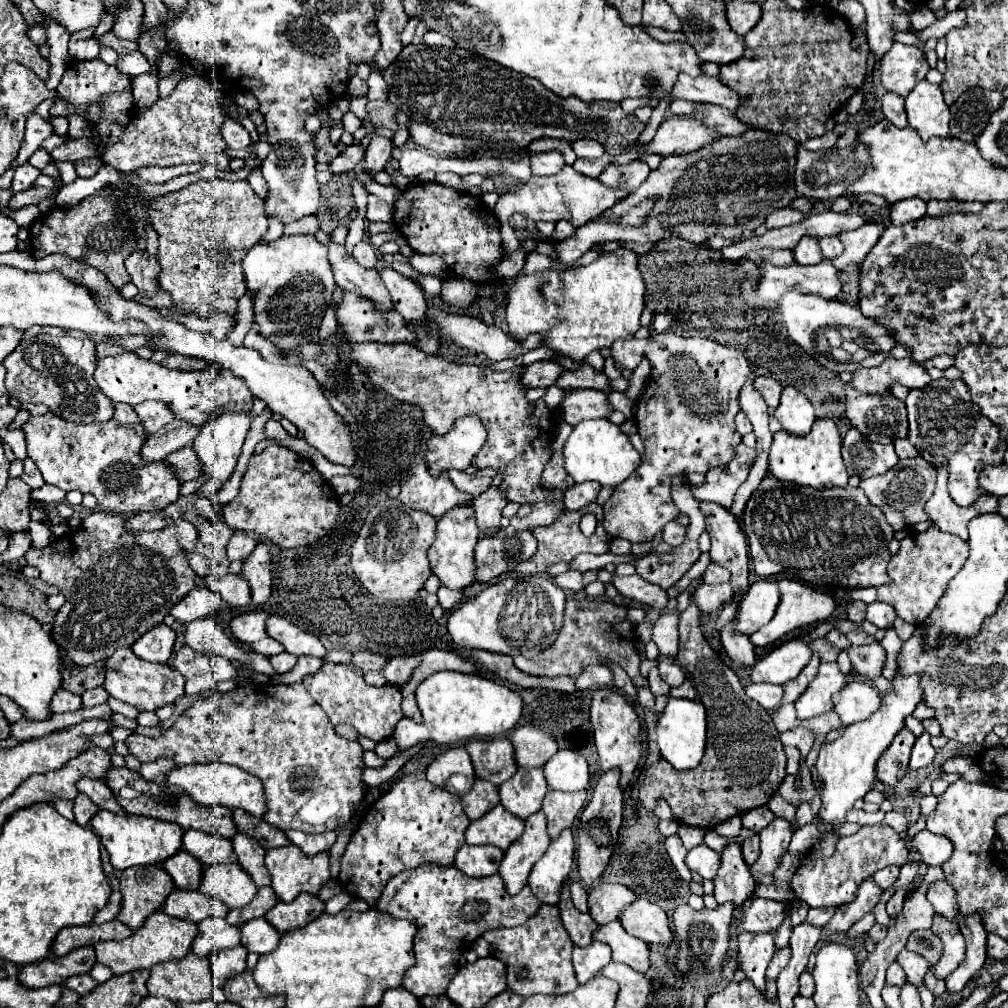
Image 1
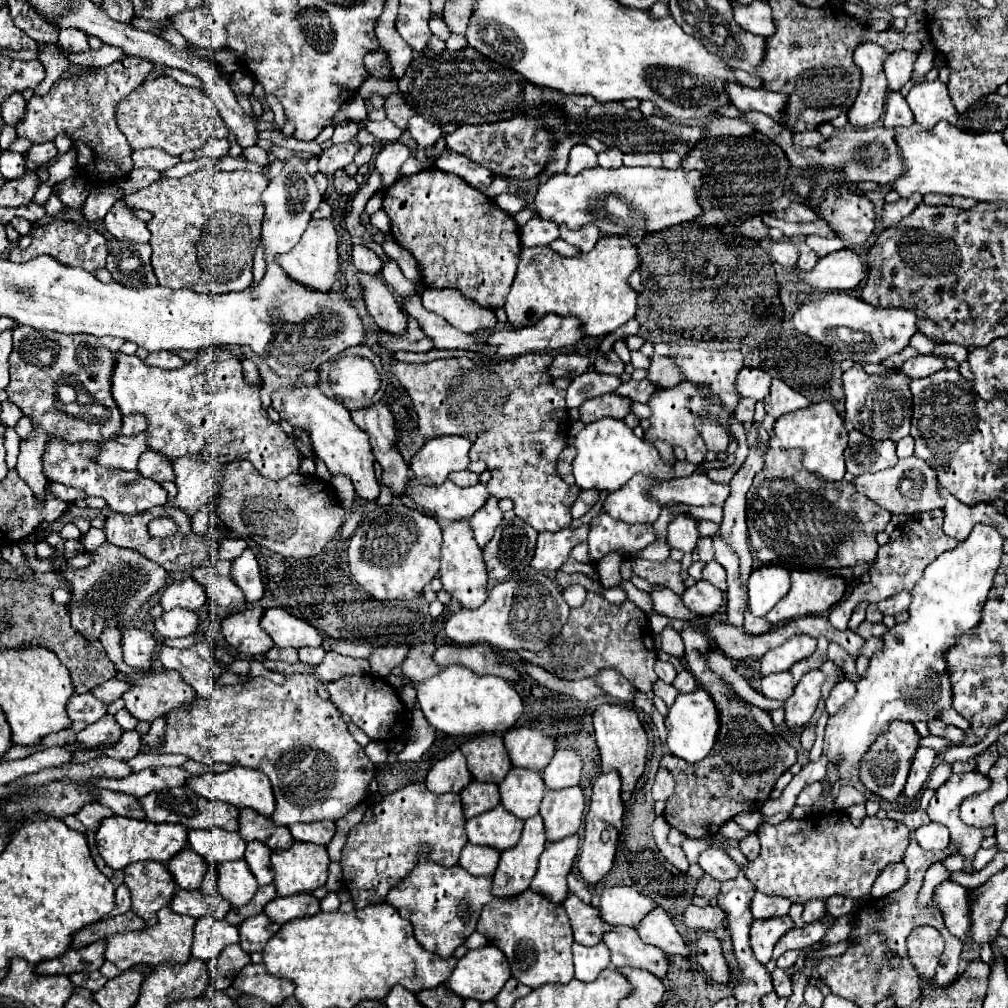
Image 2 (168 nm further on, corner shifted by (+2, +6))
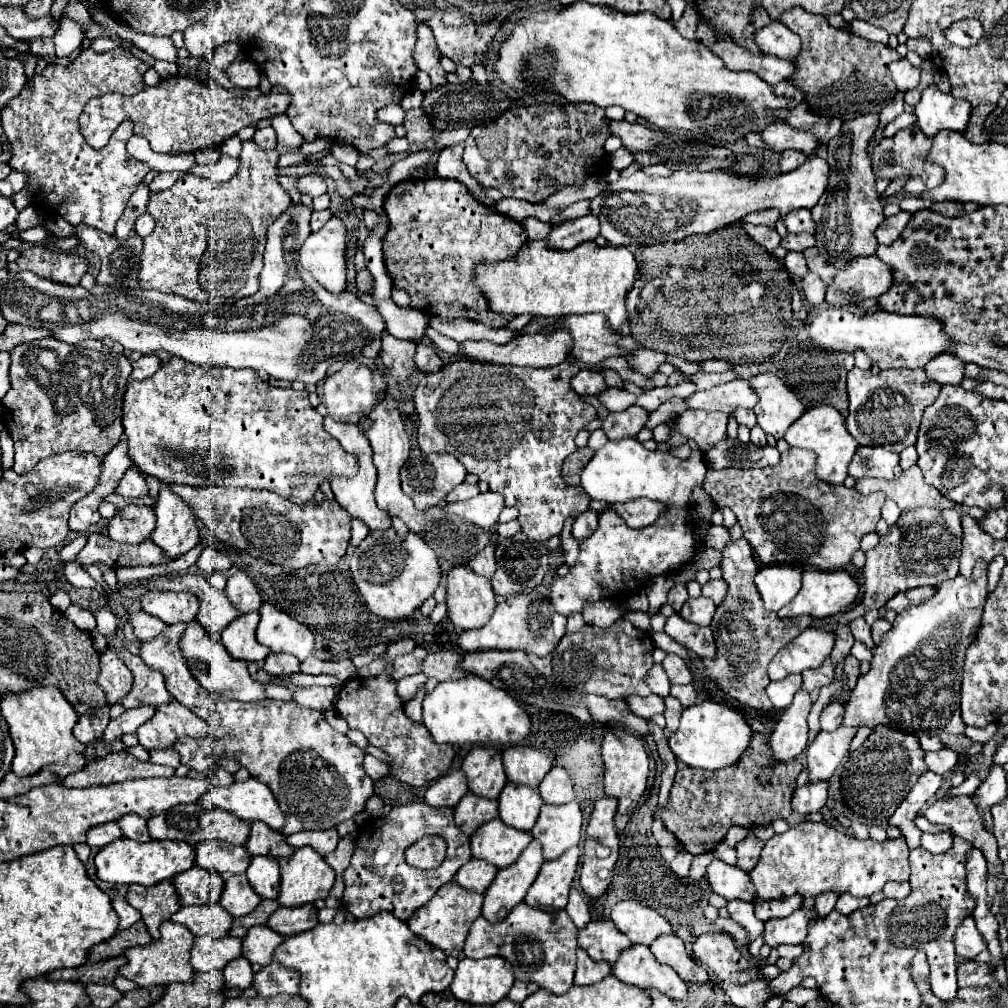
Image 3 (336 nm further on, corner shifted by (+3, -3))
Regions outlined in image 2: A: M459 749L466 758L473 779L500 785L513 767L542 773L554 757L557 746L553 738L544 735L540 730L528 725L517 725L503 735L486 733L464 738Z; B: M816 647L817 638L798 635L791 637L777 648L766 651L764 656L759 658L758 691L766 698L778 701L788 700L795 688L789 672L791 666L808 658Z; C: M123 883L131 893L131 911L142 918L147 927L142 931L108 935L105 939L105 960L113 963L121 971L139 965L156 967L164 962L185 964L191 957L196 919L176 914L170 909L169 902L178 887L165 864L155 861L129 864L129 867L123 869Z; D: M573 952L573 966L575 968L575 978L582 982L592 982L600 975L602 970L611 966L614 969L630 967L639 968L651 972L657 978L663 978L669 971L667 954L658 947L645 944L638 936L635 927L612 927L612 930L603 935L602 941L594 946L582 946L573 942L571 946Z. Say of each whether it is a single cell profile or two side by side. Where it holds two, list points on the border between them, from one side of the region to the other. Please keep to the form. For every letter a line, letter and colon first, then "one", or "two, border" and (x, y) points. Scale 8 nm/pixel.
A: two, border (503, 735), (503, 746), (513, 766)
B: two, border (788, 671), (772, 672), (759, 676)
C: two, border (168, 907), (162, 907), (156, 913), (156, 921), (147, 927)
D: two, border (603, 940), (603, 943), (609, 949), (610, 965)

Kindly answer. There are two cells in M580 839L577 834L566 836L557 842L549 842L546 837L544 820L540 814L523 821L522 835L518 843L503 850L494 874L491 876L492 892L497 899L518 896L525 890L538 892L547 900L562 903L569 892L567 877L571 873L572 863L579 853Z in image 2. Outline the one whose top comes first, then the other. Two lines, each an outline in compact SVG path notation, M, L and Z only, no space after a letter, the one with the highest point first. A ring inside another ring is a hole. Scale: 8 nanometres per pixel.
M535 814L523 821L523 830L519 842L501 852L498 866L491 876L493 880L492 892L494 896L497 896L497 899L515 897L529 889L531 880L536 875L540 856L544 852L547 843L549 843L549 840L546 837L544 820L540 814Z
M577 834L547 843L529 890L546 896L550 902L562 903L569 892L567 877L579 853L579 845L580 839Z

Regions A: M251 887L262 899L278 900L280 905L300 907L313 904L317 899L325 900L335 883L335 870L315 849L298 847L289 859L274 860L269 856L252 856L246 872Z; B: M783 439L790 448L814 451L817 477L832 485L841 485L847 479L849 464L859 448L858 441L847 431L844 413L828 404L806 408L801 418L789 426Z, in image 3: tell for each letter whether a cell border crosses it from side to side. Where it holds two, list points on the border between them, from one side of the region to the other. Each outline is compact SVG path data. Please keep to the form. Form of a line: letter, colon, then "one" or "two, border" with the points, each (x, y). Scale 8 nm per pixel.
A: two, border (278, 860), (280, 876), (278, 899)
B: one

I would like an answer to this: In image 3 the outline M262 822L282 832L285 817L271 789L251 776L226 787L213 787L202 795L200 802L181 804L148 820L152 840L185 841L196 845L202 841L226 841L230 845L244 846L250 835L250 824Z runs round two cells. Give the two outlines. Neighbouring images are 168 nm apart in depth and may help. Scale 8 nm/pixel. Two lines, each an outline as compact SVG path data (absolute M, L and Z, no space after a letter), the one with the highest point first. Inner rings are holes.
M251 776L226 787L213 787L202 795L200 803L207 809L224 809L248 821L259 821L282 832L285 817L271 789Z
M200 802L181 804L148 820L152 840L185 841L196 845L202 841L226 841L230 845L244 846L250 835L250 824L224 809L207 809Z

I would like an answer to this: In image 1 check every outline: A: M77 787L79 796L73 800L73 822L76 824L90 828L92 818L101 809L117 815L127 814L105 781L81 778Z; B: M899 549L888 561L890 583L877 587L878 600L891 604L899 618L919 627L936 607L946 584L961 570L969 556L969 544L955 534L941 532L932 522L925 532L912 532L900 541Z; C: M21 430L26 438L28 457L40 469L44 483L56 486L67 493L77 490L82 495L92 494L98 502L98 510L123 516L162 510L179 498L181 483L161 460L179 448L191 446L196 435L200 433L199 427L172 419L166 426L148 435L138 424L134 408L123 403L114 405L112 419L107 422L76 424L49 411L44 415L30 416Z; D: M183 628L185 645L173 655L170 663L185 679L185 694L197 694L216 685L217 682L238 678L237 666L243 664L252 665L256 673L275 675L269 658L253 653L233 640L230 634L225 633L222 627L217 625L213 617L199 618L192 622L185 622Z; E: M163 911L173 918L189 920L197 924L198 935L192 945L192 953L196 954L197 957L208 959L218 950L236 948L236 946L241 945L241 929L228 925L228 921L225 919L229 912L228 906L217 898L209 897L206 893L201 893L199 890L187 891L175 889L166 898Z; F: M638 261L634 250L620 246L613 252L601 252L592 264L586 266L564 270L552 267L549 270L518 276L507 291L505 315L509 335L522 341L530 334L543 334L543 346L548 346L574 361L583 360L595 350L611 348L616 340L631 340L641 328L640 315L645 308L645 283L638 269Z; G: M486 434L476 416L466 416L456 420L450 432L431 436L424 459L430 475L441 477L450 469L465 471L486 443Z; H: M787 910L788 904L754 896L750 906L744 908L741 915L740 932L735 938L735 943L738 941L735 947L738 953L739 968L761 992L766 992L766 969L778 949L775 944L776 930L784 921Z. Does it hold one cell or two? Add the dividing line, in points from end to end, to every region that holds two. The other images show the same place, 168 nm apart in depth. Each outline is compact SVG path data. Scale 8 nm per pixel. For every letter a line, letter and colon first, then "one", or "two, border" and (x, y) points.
A: two, border (79, 794), (84, 793), (100, 809)
B: one
C: two, border (148, 435), (140, 444), (137, 452), (145, 461), (160, 461)
D: two, border (185, 645), (187, 644), (198, 651), (208, 651), (223, 655), (236, 666)
E: two, border (224, 918), (208, 916), (197, 925)
F: one
G: one
H: two, border (740, 930), (752, 932), (775, 930)

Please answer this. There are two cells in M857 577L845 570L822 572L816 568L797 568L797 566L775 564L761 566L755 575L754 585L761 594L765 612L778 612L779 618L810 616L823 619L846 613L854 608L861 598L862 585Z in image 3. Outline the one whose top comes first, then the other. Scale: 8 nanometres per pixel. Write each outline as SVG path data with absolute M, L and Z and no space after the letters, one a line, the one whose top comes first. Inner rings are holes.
M792 565L761 566L754 585L761 594L765 612L778 612L796 597L802 586L803 572L804 569Z
M806 568L802 573L802 586L796 597L785 607L778 611L779 618L790 618L798 616L810 616L814 619L823 619L833 615L846 613L854 608L861 598L862 585L857 577L851 576L845 570L836 572L822 572L816 568Z

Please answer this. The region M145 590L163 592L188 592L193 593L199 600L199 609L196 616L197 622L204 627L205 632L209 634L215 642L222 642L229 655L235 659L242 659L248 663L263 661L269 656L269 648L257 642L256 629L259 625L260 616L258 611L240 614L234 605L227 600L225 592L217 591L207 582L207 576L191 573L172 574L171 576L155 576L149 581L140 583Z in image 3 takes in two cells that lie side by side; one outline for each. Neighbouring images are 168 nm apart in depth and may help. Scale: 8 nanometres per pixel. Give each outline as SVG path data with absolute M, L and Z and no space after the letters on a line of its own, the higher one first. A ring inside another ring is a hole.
M191 573L155 576L140 583L145 590L193 593L199 600L197 622L215 642L222 640L222 631L240 614L227 600L225 592L217 591L207 582L207 576Z
M258 611L239 614L222 631L222 645L229 655L248 663L263 661L269 656L269 648L257 642Z

